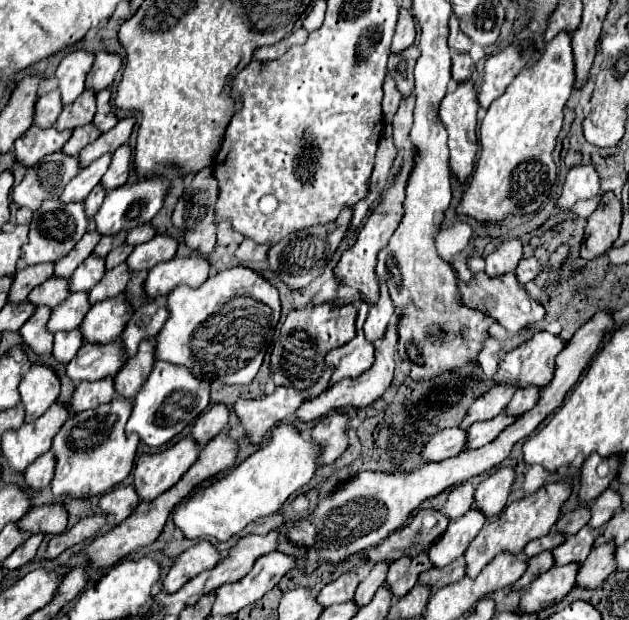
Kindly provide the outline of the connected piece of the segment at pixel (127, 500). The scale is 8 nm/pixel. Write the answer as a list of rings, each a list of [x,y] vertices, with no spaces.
[[[132,485],[128,487],[116,487],[114,491],[108,491],[100,499],[100,509],[112,517],[116,517],[116,523],[122,523],[128,515],[134,513],[134,507],[140,505],[140,497],[134,491]]]

